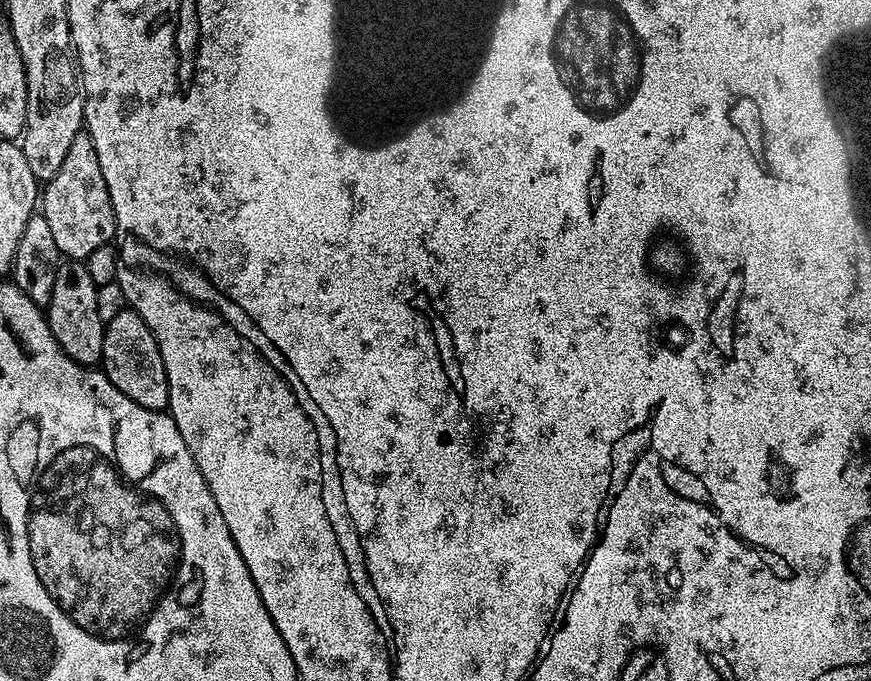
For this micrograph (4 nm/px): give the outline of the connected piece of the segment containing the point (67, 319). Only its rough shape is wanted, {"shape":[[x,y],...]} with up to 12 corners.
{"shape":[[61,263],[46,309],[58,346],[99,365],[106,321],[87,263]]}

